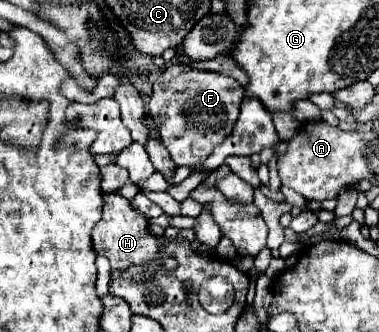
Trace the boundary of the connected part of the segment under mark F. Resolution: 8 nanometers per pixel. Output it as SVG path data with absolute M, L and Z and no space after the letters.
M172 62L154 82L148 114L156 118L162 134L162 142L168 148L176 166L190 166L204 162L220 142L232 132L238 120L244 88L224 76L210 70L192 70L188 64Z

